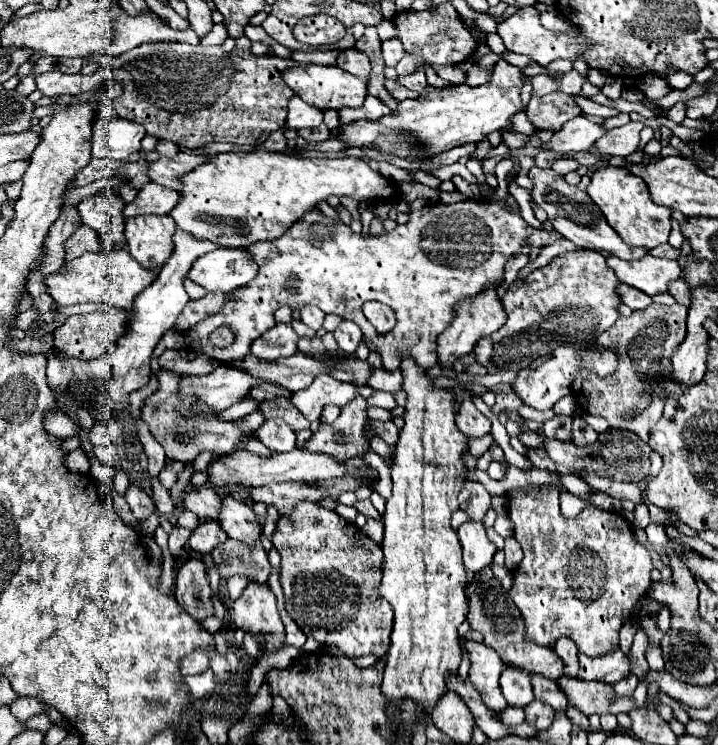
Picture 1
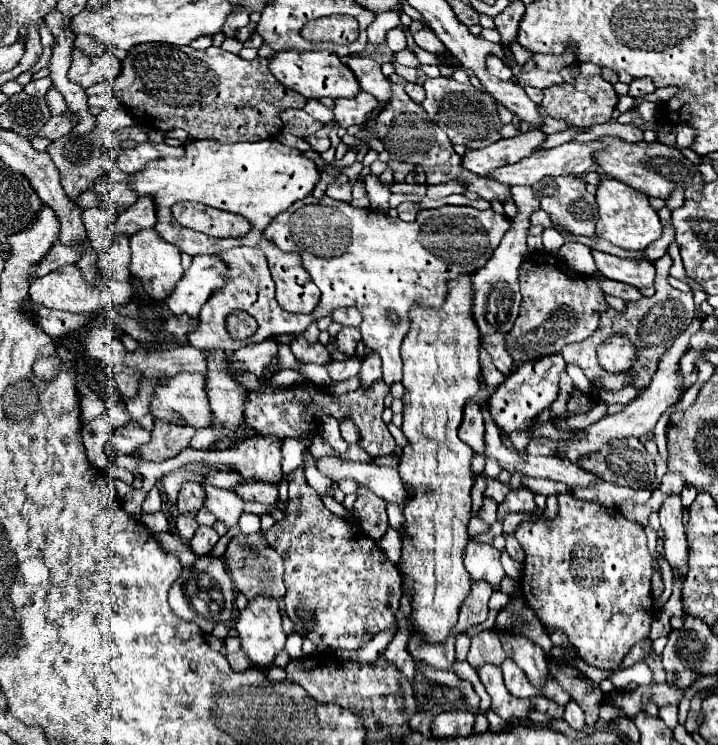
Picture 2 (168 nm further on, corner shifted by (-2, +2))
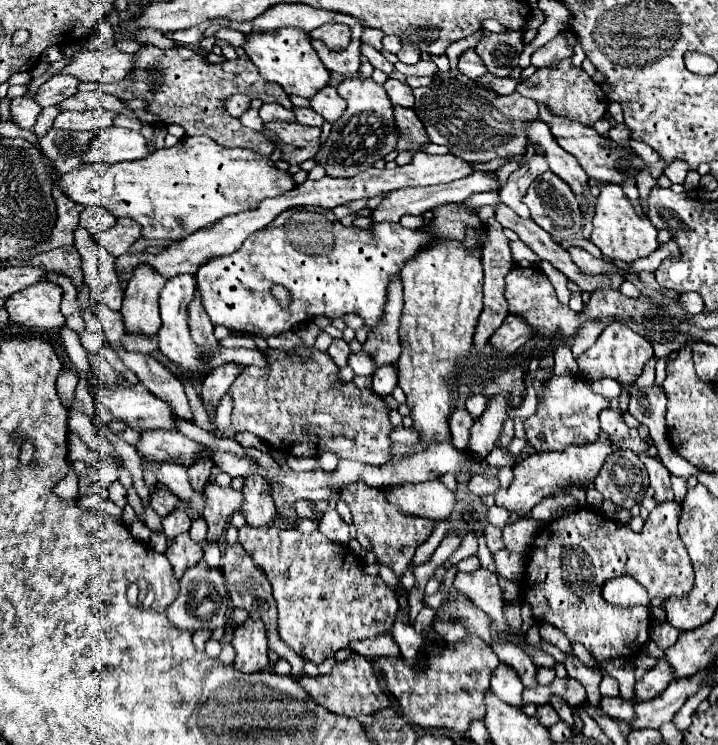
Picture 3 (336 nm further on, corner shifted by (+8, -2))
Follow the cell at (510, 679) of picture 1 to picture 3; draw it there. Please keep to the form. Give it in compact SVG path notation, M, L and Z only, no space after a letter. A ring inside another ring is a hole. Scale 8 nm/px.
M499 664L491 676L491 690L507 704L521 706L524 688L517 672L507 664Z

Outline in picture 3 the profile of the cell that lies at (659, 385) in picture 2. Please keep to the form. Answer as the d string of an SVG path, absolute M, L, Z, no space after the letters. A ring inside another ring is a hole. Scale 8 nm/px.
M601 430L599 438L595 442L587 442L581 446L567 446L563 452L535 452L523 458L515 468L515 478L507 490L497 490L495 504L507 508L509 512L517 512L519 516L529 514L529 510L541 502L545 496L555 496L571 486L589 484L595 480L601 464L605 462L605 456L613 452L613 444L607 436L607 432Z

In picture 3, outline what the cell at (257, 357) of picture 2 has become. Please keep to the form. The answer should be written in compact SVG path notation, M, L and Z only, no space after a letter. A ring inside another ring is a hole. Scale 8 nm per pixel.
M227 362L227 364L213 368L207 380L203 380L205 384L203 384L201 396L203 396L205 406L217 406L221 396L231 386L231 382L241 374L241 370L243 370L243 364L237 364L237 362Z

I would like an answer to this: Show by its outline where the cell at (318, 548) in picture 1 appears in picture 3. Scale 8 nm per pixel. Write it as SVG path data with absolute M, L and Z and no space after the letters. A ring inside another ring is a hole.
M243 526L239 542L267 572L277 600L281 640L313 664L321 664L353 640L373 638L393 628L397 614L393 588L381 576L365 574L361 558L349 546L323 536L319 528L305 536L297 530L277 530L273 526Z

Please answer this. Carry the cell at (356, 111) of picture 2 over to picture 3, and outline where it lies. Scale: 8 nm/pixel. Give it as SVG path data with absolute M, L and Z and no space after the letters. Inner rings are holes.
M333 86L323 88L317 96L311 98L311 108L321 114L329 124L337 122L341 118L341 114L347 108L347 102L337 94L337 90Z

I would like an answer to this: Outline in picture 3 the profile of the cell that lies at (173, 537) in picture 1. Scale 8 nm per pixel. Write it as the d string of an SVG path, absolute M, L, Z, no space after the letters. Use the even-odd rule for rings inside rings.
M177 510L177 512L171 512L169 516L163 518L163 532L167 534L169 540L173 540L175 536L187 532L189 524L191 524L191 518L183 510Z

